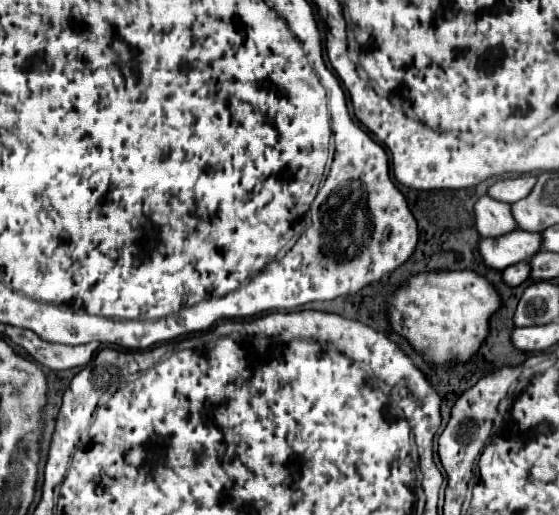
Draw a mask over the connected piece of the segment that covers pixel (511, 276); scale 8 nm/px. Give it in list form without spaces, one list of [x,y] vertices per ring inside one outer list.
[[[519,262],[519,264],[513,264],[513,266],[509,266],[509,268],[503,270],[503,280],[509,286],[519,286],[529,276],[531,276],[531,264],[529,262]]]

